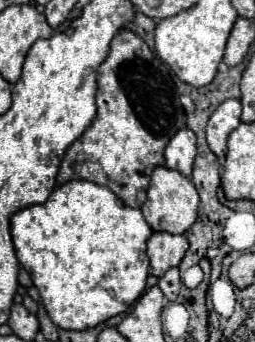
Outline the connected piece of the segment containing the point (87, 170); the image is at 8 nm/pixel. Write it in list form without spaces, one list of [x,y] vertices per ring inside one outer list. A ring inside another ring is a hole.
[[[125,27],[117,31],[117,35],[111,41],[107,59],[97,69],[97,117],[91,121],[85,133],[79,139],[75,139],[71,147],[65,151],[57,175],[57,185],[63,185],[71,179],[85,179],[109,187],[129,207],[143,205],[153,167],[165,163],[163,159],[165,143],[169,143],[169,139],[185,125],[185,115],[179,105],[171,71],[161,61],[159,63],[155,61],[157,59],[153,57],[149,45],[137,33]]]

